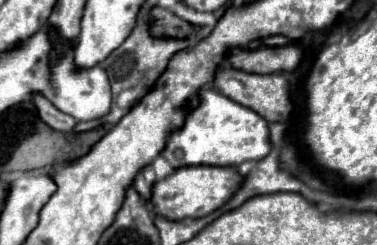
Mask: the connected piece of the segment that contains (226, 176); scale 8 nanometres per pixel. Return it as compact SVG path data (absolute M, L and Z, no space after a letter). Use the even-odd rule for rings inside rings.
M186 166L174 170L170 176L156 180L152 186L152 206L154 214L164 220L184 220L184 218L202 218L220 208L228 196L236 190L242 176L234 168L218 168L218 166Z

